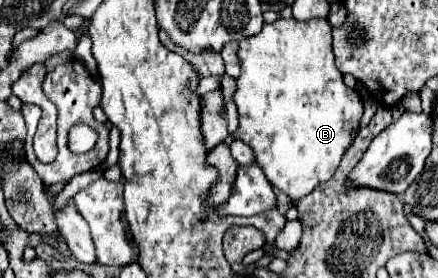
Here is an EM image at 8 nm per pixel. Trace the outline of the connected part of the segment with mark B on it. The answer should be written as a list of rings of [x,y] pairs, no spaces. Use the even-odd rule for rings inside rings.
[[[280,18],[270,27],[264,23],[258,35],[242,39],[236,51],[240,59],[240,77],[236,79],[236,95],[232,99],[240,123],[232,137],[238,137],[252,147],[254,159],[264,169],[268,181],[290,199],[308,195],[316,185],[334,175],[344,149],[352,145],[352,139],[358,133],[362,117],[360,95],[344,85],[342,73],[336,69],[330,31],[332,27],[327,19],[296,21]]]

